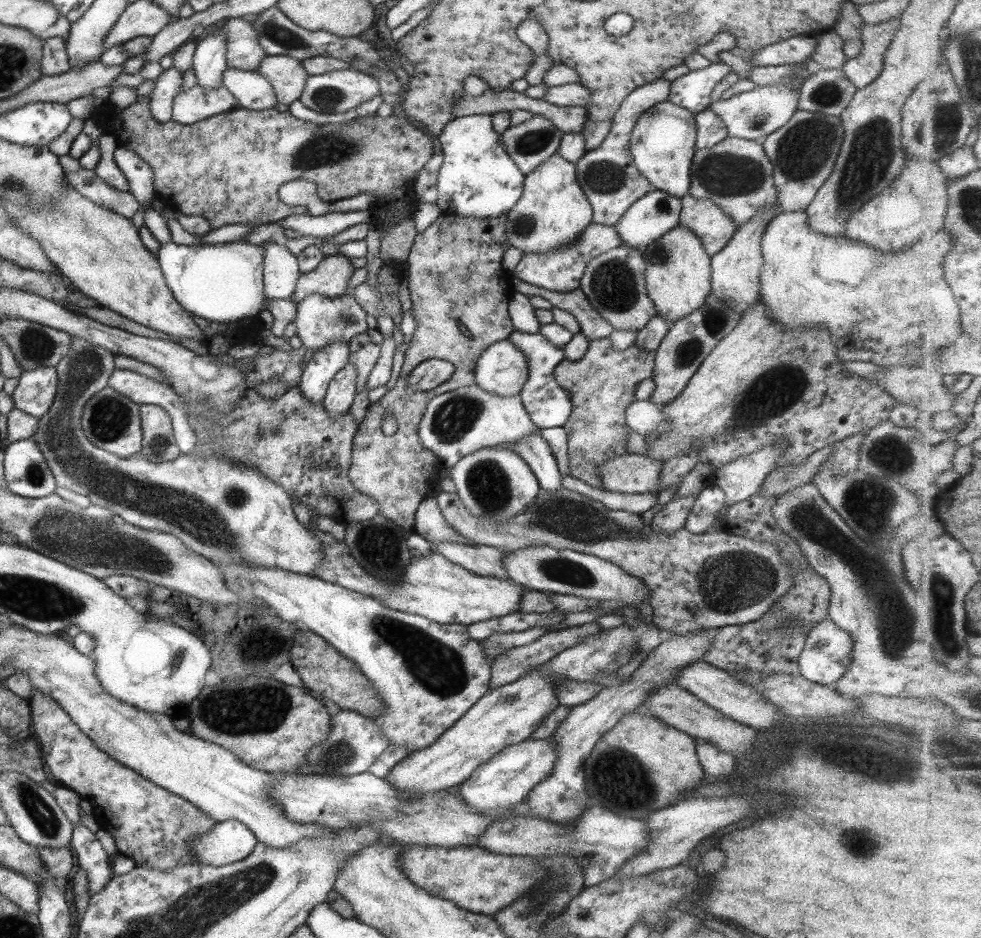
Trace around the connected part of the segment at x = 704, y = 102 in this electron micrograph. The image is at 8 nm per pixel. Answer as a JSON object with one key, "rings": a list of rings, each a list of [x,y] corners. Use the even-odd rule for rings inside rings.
{"rings":[[[723,62],[689,71],[669,83],[667,100],[693,114],[701,112],[710,103],[711,88],[729,72],[731,69]]]}

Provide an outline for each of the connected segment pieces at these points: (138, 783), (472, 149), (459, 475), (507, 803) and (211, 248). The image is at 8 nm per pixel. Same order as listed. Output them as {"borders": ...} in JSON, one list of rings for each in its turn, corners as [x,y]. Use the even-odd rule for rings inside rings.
{"borders":[[[[32,692],[30,699],[33,727],[31,736],[39,744],[42,762],[51,772],[51,778],[61,787],[75,792],[79,798],[91,804],[95,822],[99,825],[100,830],[113,836],[119,854],[133,860],[135,867],[149,869],[170,870],[170,868],[177,868],[178,865],[197,864],[196,858],[190,851],[190,836],[196,836],[199,832],[211,829],[215,825],[215,820],[201,814],[193,804],[189,804],[163,788],[158,788],[132,769],[117,763],[112,757],[107,757],[107,754],[95,747],[50,696]]],[[[472,114],[450,120],[437,137],[442,163],[437,177],[437,200],[441,213],[493,218],[506,212],[522,193],[524,174],[504,149],[502,136],[493,130],[491,115]]],[[[481,448],[462,456],[452,467],[449,478],[454,484],[454,493],[475,518],[488,518],[486,523],[503,522],[517,516],[532,504],[539,494],[535,475],[527,463],[511,449]]],[[[527,738],[523,742],[503,748],[499,753],[479,764],[473,773],[461,784],[456,797],[467,806],[473,806],[479,812],[511,809],[524,802],[535,784],[545,780],[553,770],[557,754],[548,738]]],[[[245,241],[227,242],[225,244],[178,245],[174,242],[165,242],[153,254],[159,269],[163,274],[165,285],[171,291],[173,299],[179,307],[188,314],[211,322],[224,323],[225,325],[235,323],[246,323],[258,315],[265,304],[262,286],[262,271],[264,250],[267,242],[258,245]]]]}

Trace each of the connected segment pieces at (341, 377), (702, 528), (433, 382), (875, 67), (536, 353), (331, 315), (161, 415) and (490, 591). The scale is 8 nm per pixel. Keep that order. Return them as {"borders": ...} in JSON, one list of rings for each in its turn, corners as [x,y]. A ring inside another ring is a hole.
{"borders":[[[[347,363],[329,381],[326,393],[322,398],[323,408],[329,418],[339,418],[349,410],[356,393],[357,371],[353,363]]],[[[709,483],[695,496],[692,509],[682,528],[691,534],[710,531],[710,526],[716,521],[716,514],[723,508],[725,497],[717,485]]],[[[429,359],[420,362],[407,375],[406,387],[413,392],[435,388],[449,380],[454,369],[454,366],[445,360]]],[[[899,18],[883,20],[879,24],[862,23],[861,50],[856,57],[846,59],[841,69],[857,90],[871,84],[881,73],[884,52],[899,27]]],[[[513,332],[507,340],[525,355],[528,364],[528,377],[522,389],[519,391],[519,398],[523,409],[531,422],[540,430],[542,428],[557,428],[567,424],[571,412],[571,397],[567,396],[565,390],[557,386],[553,369],[556,364],[564,359],[564,351],[551,342],[547,342],[539,333],[523,334],[523,332]]],[[[309,294],[309,296],[301,298],[297,302],[293,324],[297,328],[295,336],[301,340],[302,347],[306,351],[305,362],[319,348],[325,348],[325,344],[333,344],[333,342],[348,344],[353,336],[367,331],[365,323],[367,316],[365,315],[359,304],[353,300],[352,294],[327,298],[321,294]]],[[[143,404],[139,408],[139,418],[140,456],[157,464],[173,460],[180,455],[172,433],[172,422],[165,410],[154,405]]],[[[314,519],[305,527],[321,543],[322,561],[314,570],[315,577],[378,599],[387,608],[422,616],[437,624],[462,624],[466,627],[474,622],[518,612],[523,587],[509,579],[477,576],[449,562],[443,555],[431,552],[426,556],[411,557],[403,567],[399,580],[392,583],[363,572],[363,567],[348,553],[344,542],[319,531]]]]}

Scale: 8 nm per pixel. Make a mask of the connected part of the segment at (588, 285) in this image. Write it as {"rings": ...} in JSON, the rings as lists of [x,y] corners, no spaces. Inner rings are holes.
{"rings":[[[621,246],[601,253],[597,259],[590,260],[579,281],[578,290],[585,294],[597,316],[609,321],[612,330],[643,329],[647,321],[657,315],[653,302],[645,290],[645,261],[639,248]]]}

